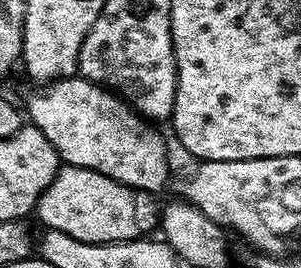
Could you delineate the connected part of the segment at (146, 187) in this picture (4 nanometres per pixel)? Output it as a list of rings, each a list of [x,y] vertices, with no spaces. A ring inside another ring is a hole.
[[[70,77],[58,79],[42,86],[29,99],[27,115],[32,126],[45,134],[58,156],[70,167],[86,167],[103,173],[123,185],[138,191],[154,193],[169,179],[169,155],[165,152],[165,139],[156,131],[152,122],[138,115],[124,99],[89,79]]]

